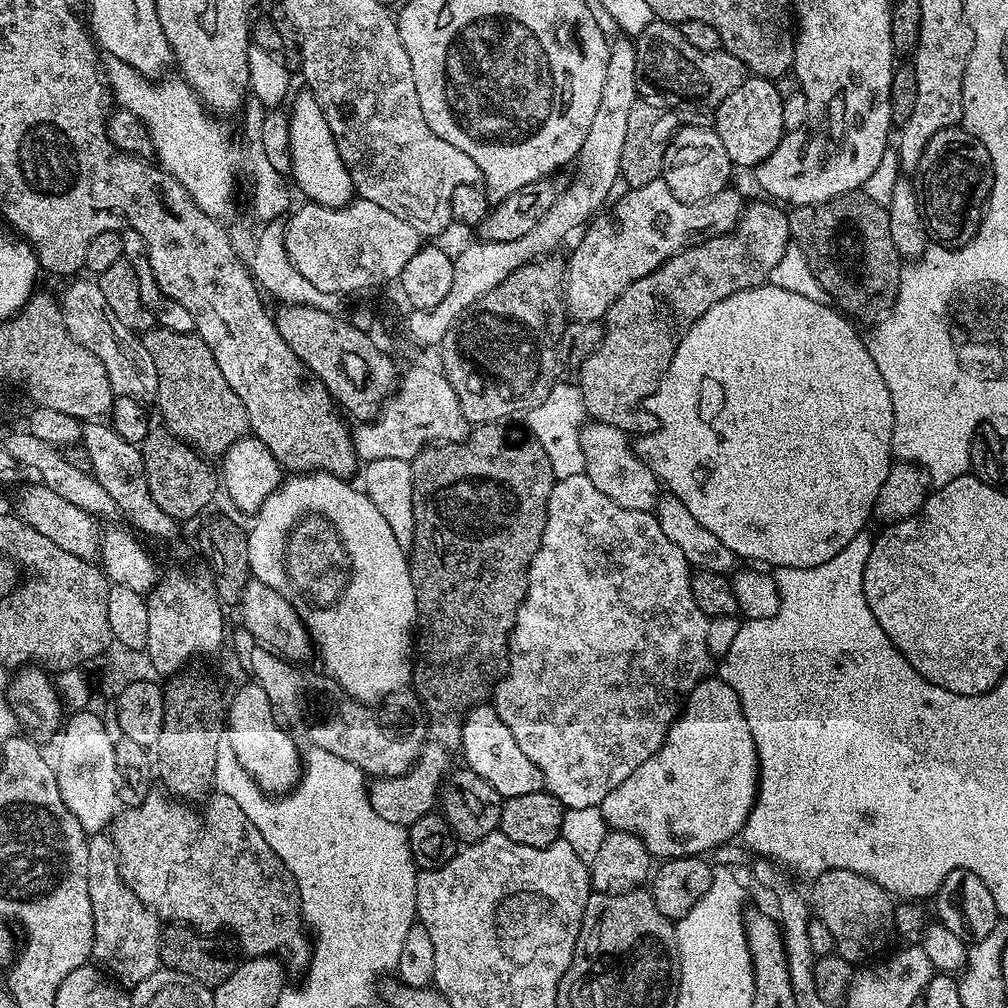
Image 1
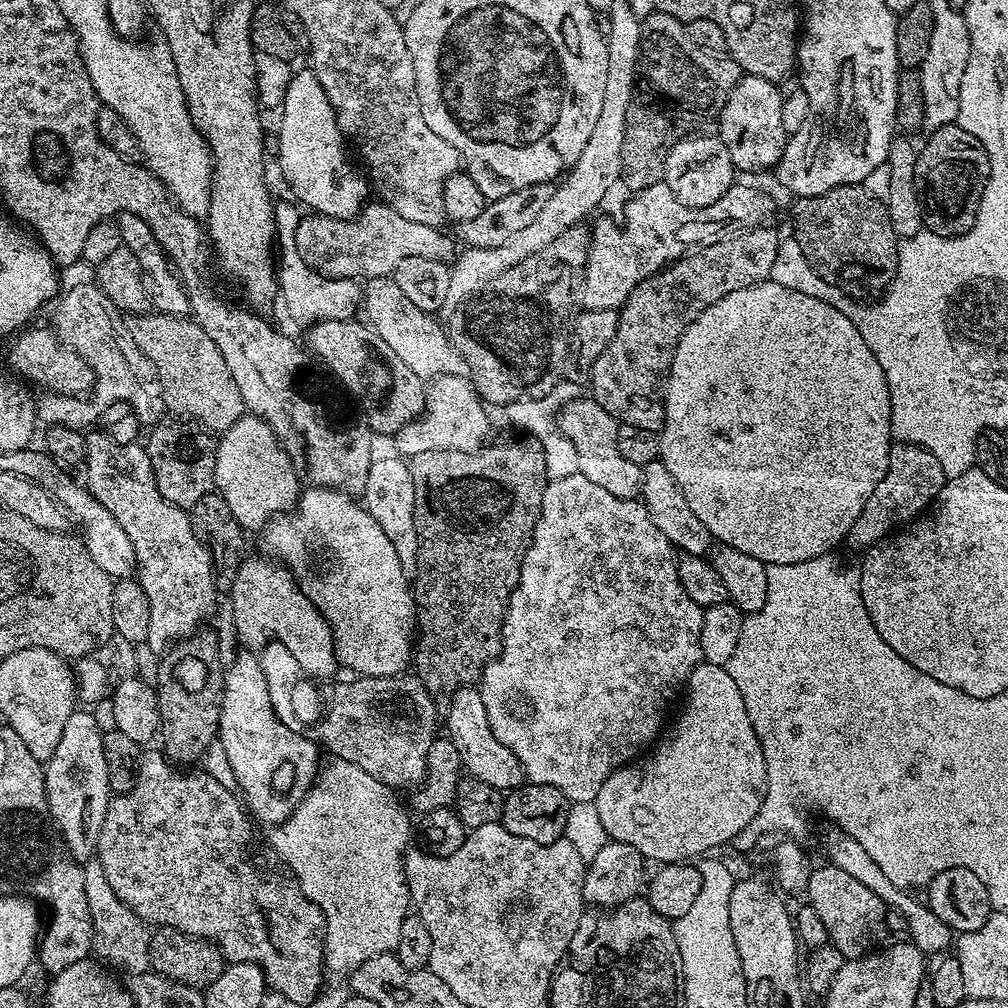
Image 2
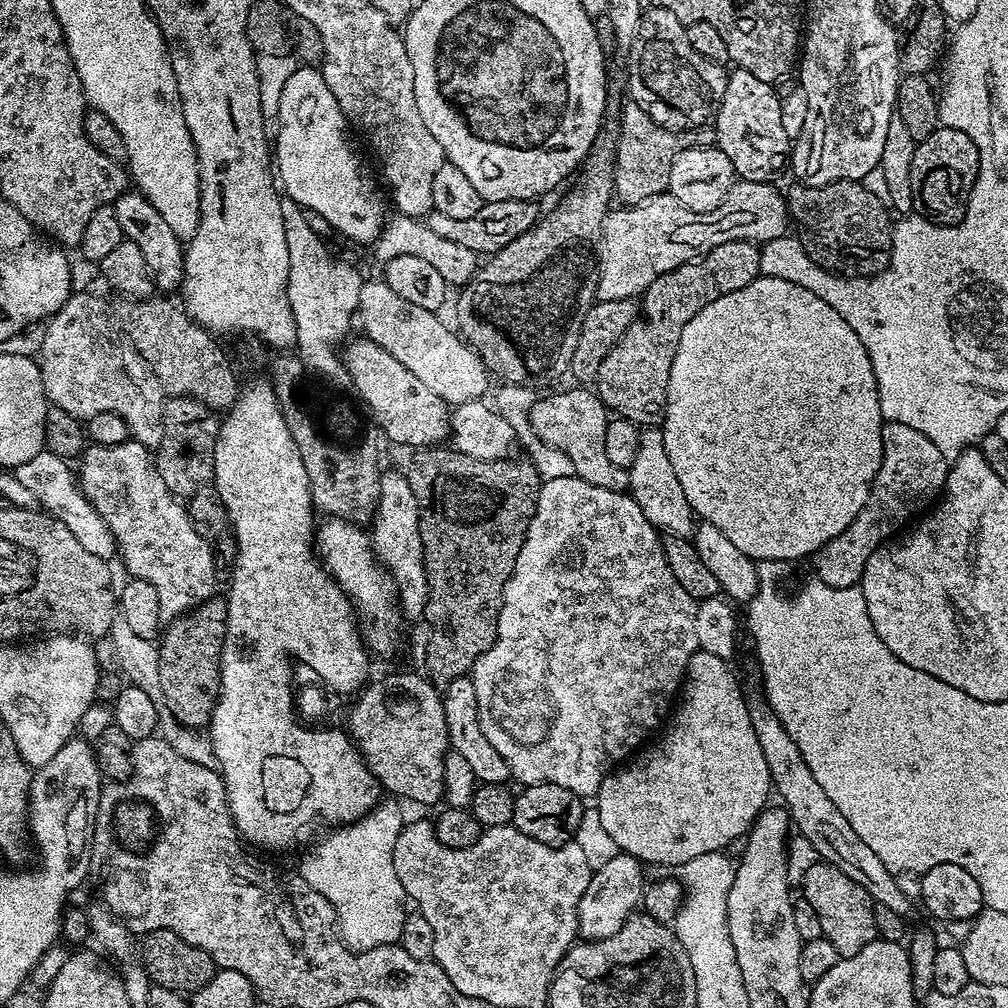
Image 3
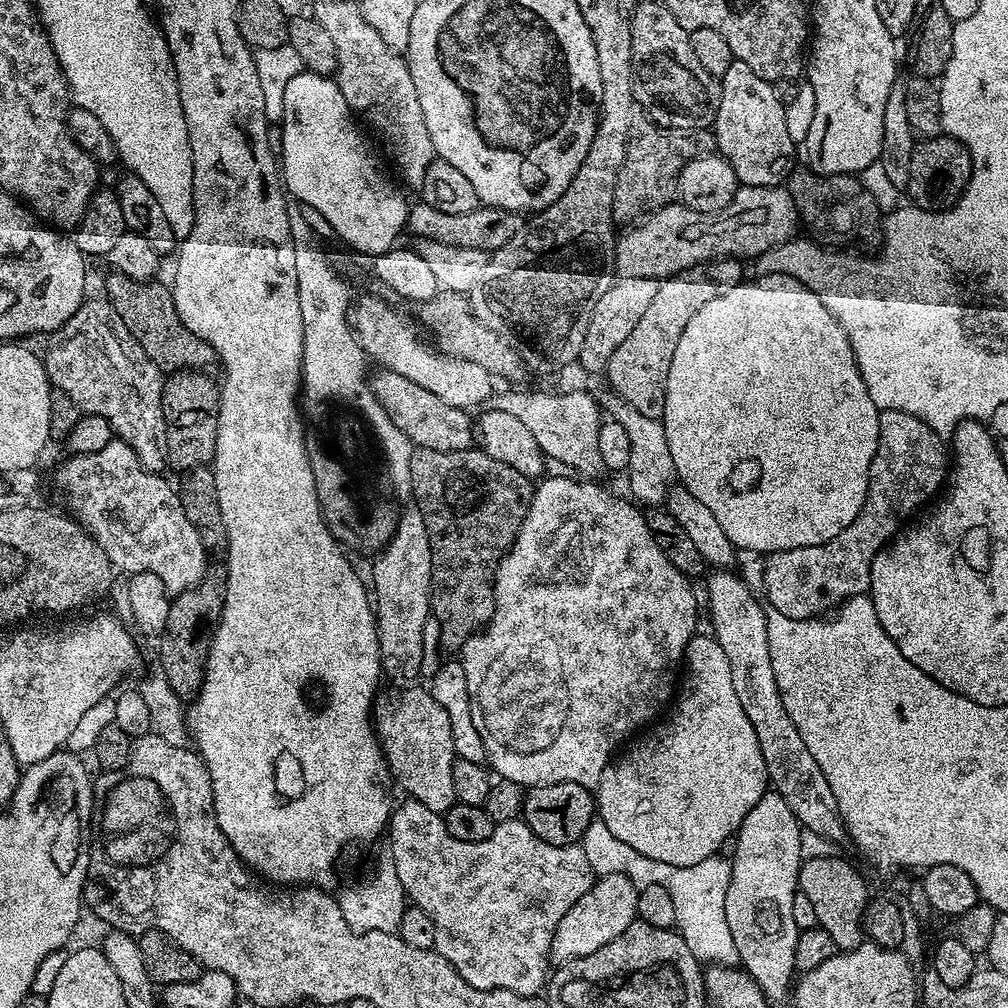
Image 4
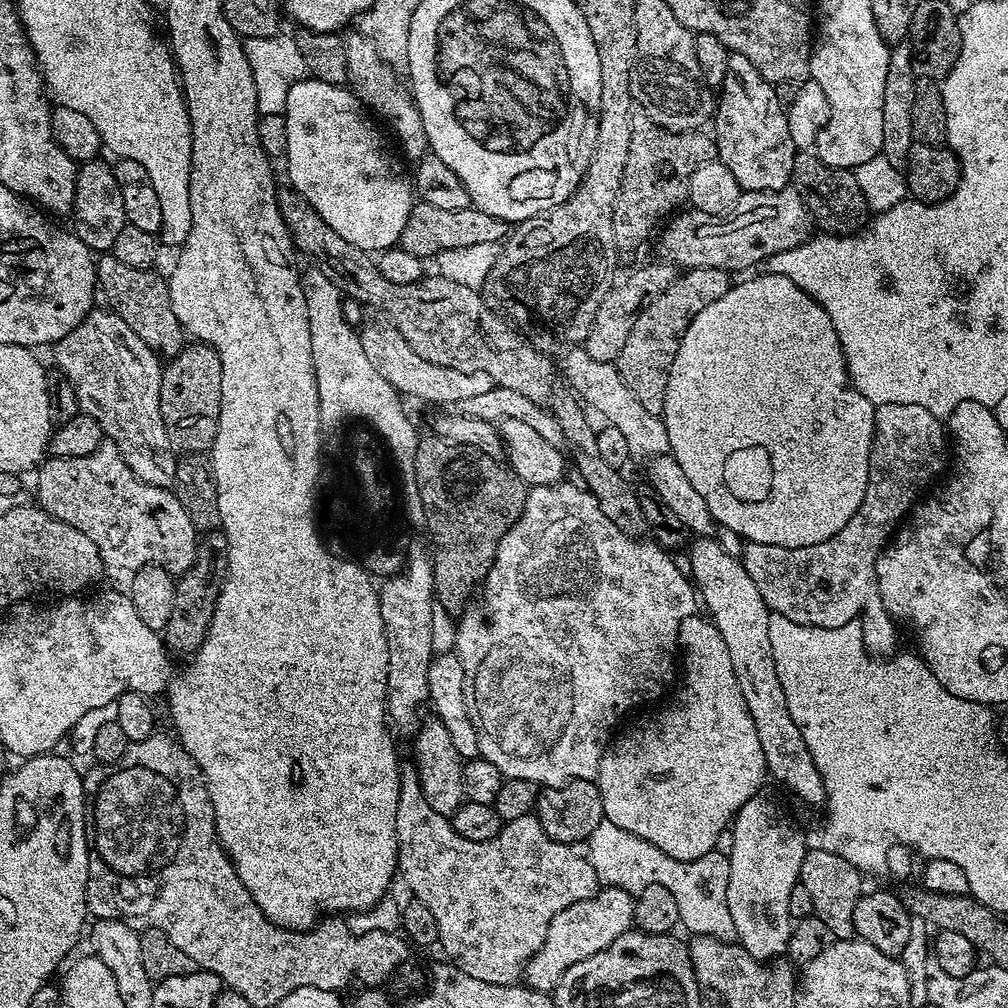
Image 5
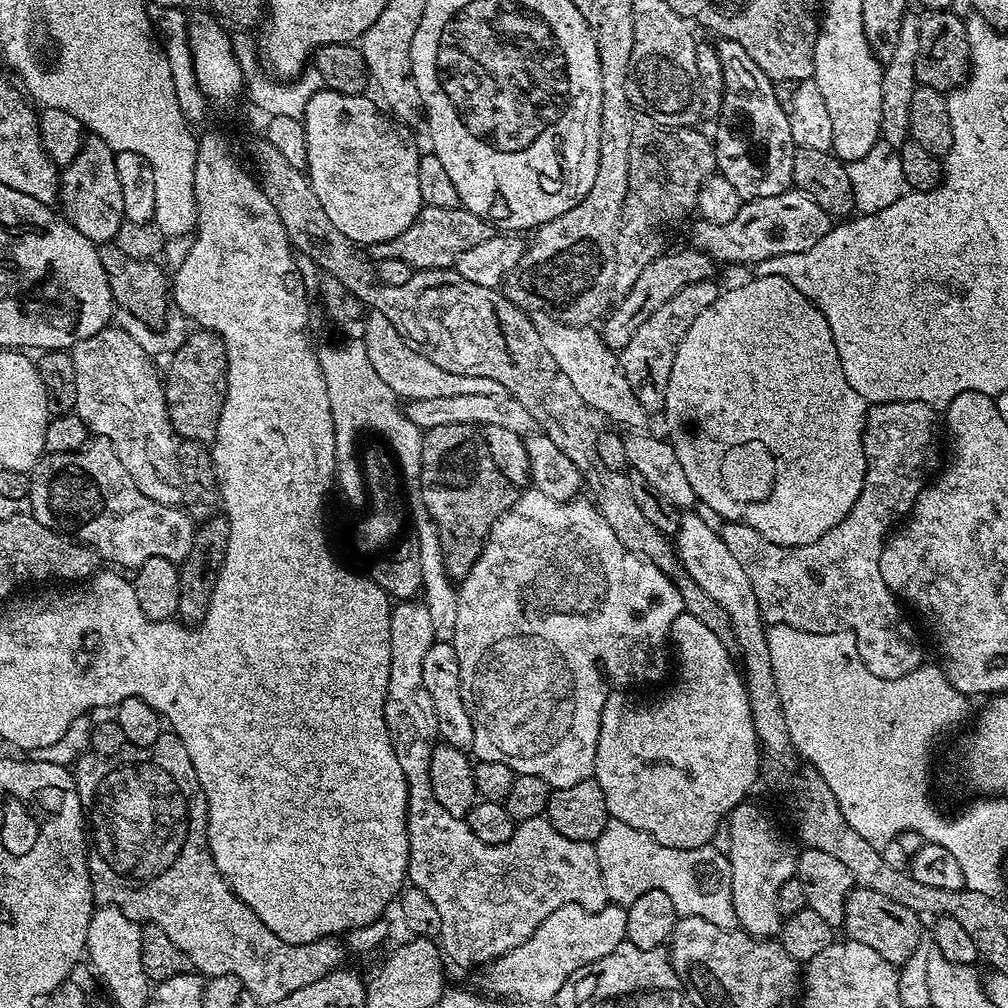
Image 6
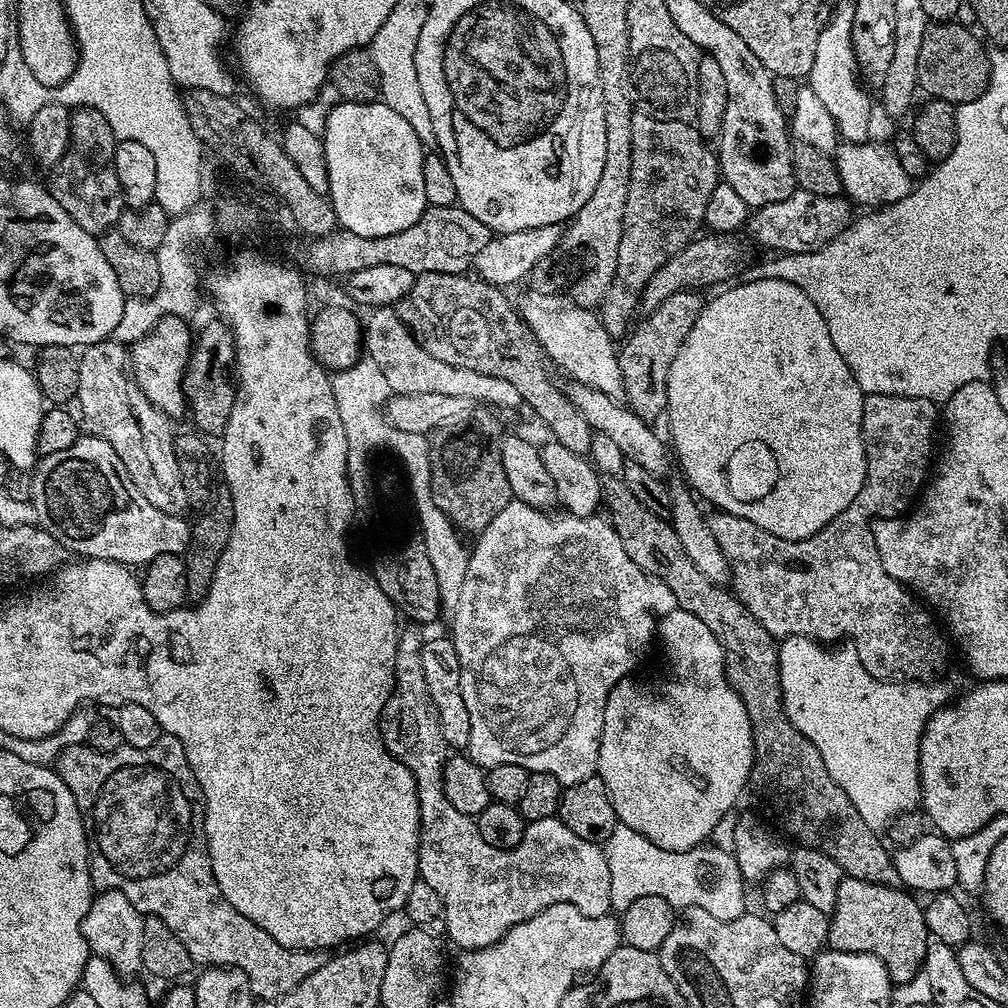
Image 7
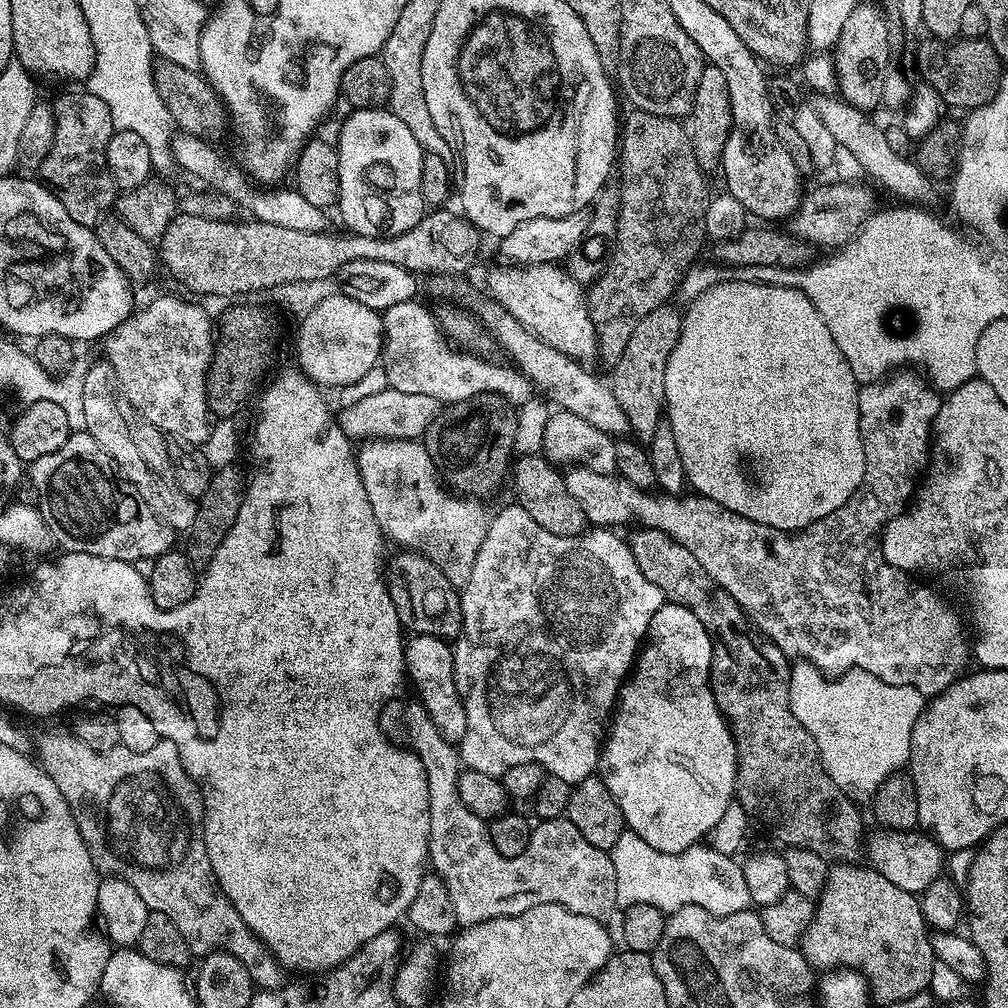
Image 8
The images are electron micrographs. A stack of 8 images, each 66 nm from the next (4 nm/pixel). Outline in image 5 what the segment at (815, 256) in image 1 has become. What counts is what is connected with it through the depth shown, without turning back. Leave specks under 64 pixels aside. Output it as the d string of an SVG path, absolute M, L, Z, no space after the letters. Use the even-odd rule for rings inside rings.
M797 151L790 184L806 202L813 221L819 227L821 224L825 233L851 234L865 223L869 215L868 202L864 200L855 171L826 166L826 162L819 160L811 151Z

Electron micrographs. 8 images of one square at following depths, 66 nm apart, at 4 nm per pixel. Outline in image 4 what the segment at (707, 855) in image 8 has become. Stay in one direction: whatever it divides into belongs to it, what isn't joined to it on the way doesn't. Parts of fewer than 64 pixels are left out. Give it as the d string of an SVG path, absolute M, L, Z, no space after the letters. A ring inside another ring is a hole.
M599 818L586 826L586 834L582 841L586 854L586 862L590 862L590 870L597 877L606 874L622 873L637 886L657 884L663 886L674 898L674 914L676 915L675 931L690 946L690 954L694 954L701 962L711 962L716 966L732 966L737 963L736 949L732 947L732 935L726 926L726 898L723 894L708 896L708 864L698 866L670 866L666 862L654 862L654 858L646 858L646 854L638 854L634 846L626 846L626 842L614 838Z

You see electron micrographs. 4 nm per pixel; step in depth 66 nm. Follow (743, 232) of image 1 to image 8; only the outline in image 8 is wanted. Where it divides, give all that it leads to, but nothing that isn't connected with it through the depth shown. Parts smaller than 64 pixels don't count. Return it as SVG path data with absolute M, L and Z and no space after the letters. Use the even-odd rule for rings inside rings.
M669 302L658 306L658 310L650 310L650 314L646 314L646 318L642 318L642 322L638 322L634 334L630 334L630 342L626 342L626 350L622 350L622 358L614 366L612 378L610 377L610 385L614 392L614 397L622 406L628 418L629 427L638 432L644 439L650 441L654 430L658 430L658 422L662 419L666 412L666 401L664 391L666 390L666 362L670 362L670 354L674 350L674 346L678 346L678 338L682 334L682 326L684 325L684 317L681 309L675 303Z

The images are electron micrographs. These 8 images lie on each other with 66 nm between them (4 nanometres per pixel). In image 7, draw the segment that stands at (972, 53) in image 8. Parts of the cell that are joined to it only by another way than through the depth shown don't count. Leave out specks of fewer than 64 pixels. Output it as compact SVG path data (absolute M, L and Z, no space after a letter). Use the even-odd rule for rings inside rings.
M960 22L929 23L918 55L917 82L919 91L928 92L924 94L931 99L945 100L959 106L981 96L988 86L992 65L989 49L984 49L985 41L975 31L972 33L956 23Z

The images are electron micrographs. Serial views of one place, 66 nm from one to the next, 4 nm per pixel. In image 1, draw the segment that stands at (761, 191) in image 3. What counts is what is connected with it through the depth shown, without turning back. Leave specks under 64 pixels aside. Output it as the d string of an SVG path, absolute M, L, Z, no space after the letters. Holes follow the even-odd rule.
M663 178L647 182L641 188L627 189L624 197L613 203L612 216L597 214L592 217L590 223L583 229L580 241L572 252L572 258L566 262L566 275L564 278L564 302L566 311L572 320L598 320L603 321L608 313L608 307L613 304L638 278L650 274L658 266L662 266L672 256L677 256L685 248L693 248L715 236L721 236L732 231L736 227L741 215L740 196L733 190L720 192L714 198L702 202L682 202L674 198L670 186L666 186Z

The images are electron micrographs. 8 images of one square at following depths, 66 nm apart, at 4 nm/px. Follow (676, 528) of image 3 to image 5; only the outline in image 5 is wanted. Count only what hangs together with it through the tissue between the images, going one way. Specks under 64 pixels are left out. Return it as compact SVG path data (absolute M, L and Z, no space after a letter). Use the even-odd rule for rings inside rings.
M583 346L568 350L562 362L562 375L568 387L593 413L605 416L607 427L619 430L622 438L626 438L626 446L633 457L647 461L649 458L663 456L669 451L668 425L660 416L652 416L638 398L634 398L634 390L622 382L622 374L615 363L607 364L590 358Z

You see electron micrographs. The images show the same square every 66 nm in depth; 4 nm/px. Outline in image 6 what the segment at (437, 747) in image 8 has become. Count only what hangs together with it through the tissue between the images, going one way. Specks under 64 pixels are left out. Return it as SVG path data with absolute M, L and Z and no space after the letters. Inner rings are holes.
M410 599L397 603L393 607L390 614L390 682L388 683L386 702L384 703L383 729L388 737L389 744L394 750L394 758L398 758L398 766L402 766L402 774L406 774L406 786L408 787L408 880L411 887L422 890L426 894L426 898L430 898L430 902L434 902L439 916L442 917L442 930L438 937L438 944L442 949L443 955L449 961L452 959L454 963L461 964L464 968L472 968L475 964L487 966L502 954L514 950L514 946L522 946L522 942L526 942L526 938L530 938L530 934L534 934L534 930L538 930L538 926L542 926L542 922L546 922L546 918L550 918L550 914L554 914L554 910L558 910L558 906L577 904L586 910L597 912L605 908L610 901L606 894L606 882L602 882L602 870L598 866L595 843L587 840L566 838L566 834L558 834L558 830L554 830L554 826L550 826L548 819L544 816L539 816L538 818L519 821L514 834L510 838L510 842L499 844L498 846L490 846L486 842L478 842L478 838L474 838L467 819L448 813L439 804L438 798L434 798L434 786L430 784L430 758L432 757L432 749L438 743L440 731L438 730L438 717L434 714L434 701L426 691L426 685L422 683L422 662L426 659L426 650L430 650L430 646L435 643L437 641L433 623L430 622L430 610L424 602Z

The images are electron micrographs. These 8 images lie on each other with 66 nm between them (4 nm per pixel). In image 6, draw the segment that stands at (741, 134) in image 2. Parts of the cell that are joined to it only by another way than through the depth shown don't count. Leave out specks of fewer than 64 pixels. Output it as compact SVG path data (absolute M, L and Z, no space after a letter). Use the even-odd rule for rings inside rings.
M717 39L715 46L724 75L724 101L720 107L719 117L715 121L716 136L714 135L716 167L719 175L724 176L726 182L734 186L734 190L738 190L741 201L770 198L774 194L787 192L793 187L794 145L790 134L788 108L780 105L780 100L776 97L777 85L759 68L758 62L754 62L754 58L746 54L745 48L738 46L738 42Z

